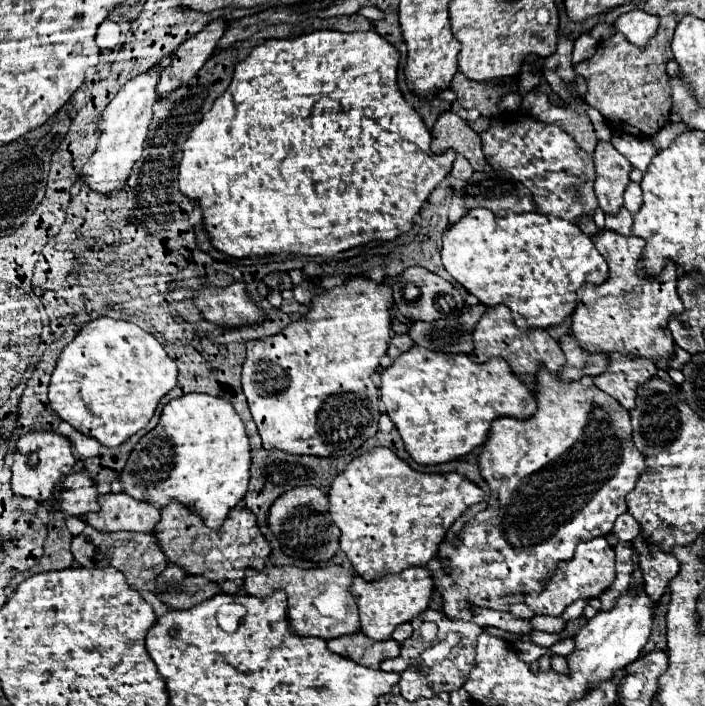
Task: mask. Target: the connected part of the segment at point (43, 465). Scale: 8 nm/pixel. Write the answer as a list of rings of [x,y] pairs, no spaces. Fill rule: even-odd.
[[[42,430],[42,432],[28,432],[18,438],[16,442],[16,454],[12,464],[12,490],[14,494],[34,498],[38,502],[46,502],[52,498],[56,486],[62,482],[62,478],[72,470],[76,464],[76,458],[72,454],[72,444],[66,436]]]

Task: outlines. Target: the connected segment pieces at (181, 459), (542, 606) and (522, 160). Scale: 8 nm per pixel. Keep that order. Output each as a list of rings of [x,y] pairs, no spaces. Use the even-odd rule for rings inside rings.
[[[184,394],[164,406],[158,426],[134,446],[120,482],[128,496],[158,508],[178,500],[194,510],[208,528],[218,530],[248,490],[250,462],[250,442],[230,402],[210,394]]]
[[[594,538],[590,542],[578,544],[578,550],[574,558],[566,566],[558,566],[554,572],[554,578],[546,582],[546,590],[542,594],[530,594],[526,598],[526,604],[536,612],[536,614],[548,614],[548,616],[560,616],[566,606],[580,598],[598,598],[602,592],[610,588],[614,582],[614,550],[608,544],[606,538]]]
[[[500,118],[480,134],[482,150],[494,170],[510,172],[530,192],[538,214],[554,214],[558,218],[578,222],[582,216],[594,216],[598,198],[594,194],[594,160],[578,146],[570,134],[558,124],[546,124],[534,118],[522,118],[506,130],[500,130]]]

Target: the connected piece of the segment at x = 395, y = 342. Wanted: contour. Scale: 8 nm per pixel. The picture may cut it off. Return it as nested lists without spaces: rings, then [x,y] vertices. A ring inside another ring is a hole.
[[[394,334],[394,336],[390,338],[388,356],[390,356],[390,358],[398,358],[400,354],[408,352],[412,346],[414,346],[414,342],[412,342],[412,338],[410,338],[408,334],[404,334],[404,336],[400,336],[400,334]]]

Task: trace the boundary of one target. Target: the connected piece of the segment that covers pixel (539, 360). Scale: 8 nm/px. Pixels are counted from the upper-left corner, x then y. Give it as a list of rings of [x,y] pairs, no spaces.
[[[508,306],[488,308],[484,312],[484,316],[480,318],[480,322],[476,324],[472,336],[474,336],[472,360],[478,364],[486,362],[492,356],[500,356],[508,362],[508,366],[512,368],[512,372],[516,376],[538,374],[540,368],[546,368],[552,374],[558,374],[564,366],[564,354],[562,354],[558,342],[546,330],[522,330],[522,328],[518,328],[512,320],[512,312]]]

